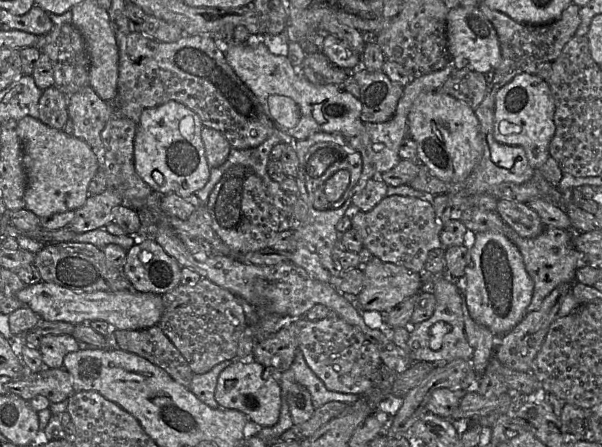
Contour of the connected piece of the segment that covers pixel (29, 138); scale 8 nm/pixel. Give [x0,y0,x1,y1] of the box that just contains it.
[17,116,99,218]

